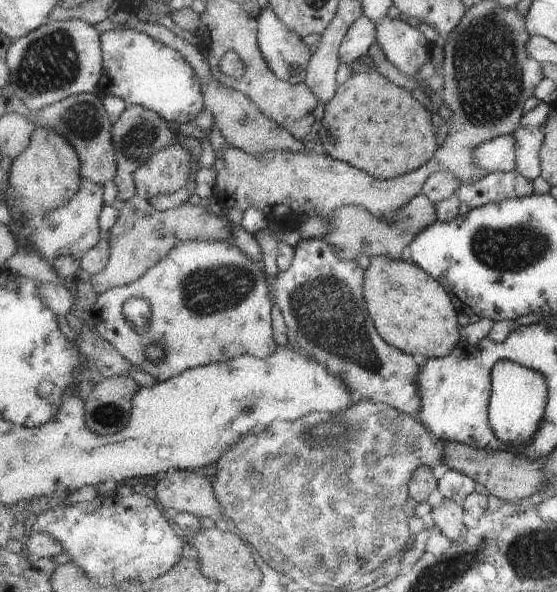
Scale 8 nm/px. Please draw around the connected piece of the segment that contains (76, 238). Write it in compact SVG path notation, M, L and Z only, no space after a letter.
M82 179L80 192L67 205L53 209L43 217L42 224L32 234L32 250L36 250L52 265L63 255L73 255L75 259L83 259L85 253L100 243L100 215L104 208L104 187L96 182Z

